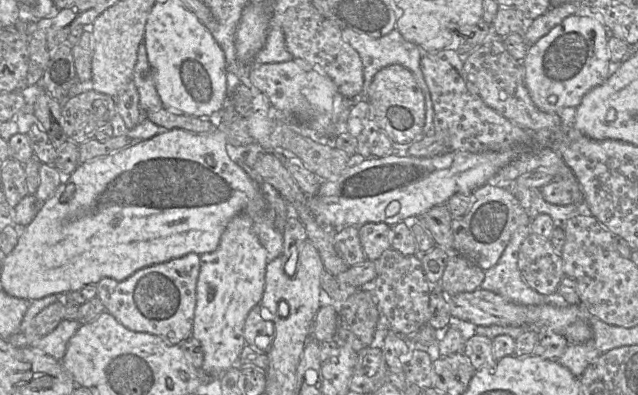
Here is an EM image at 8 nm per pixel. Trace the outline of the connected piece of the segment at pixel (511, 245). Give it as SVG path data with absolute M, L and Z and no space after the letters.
M530 223L521 224L513 233L498 262L485 271L480 288L489 290L519 305L568 306L559 294L542 295L523 280L518 268L518 254L523 241L531 233Z

